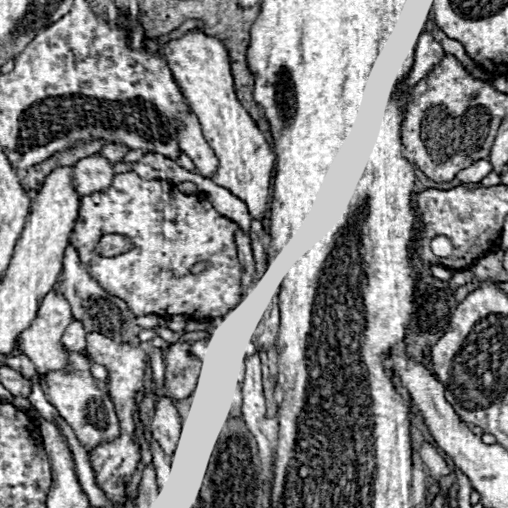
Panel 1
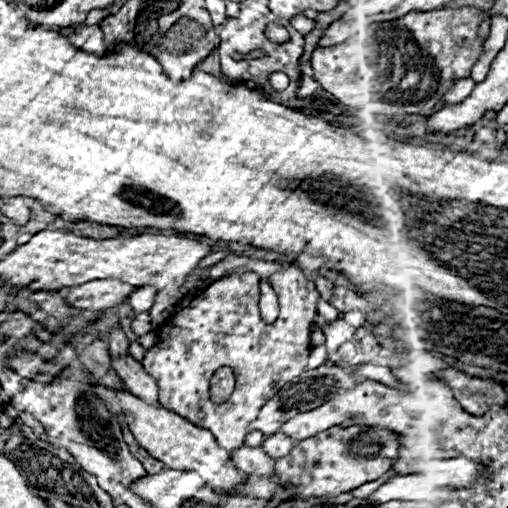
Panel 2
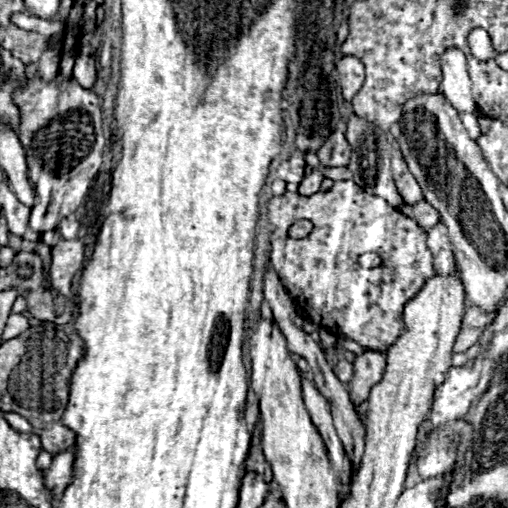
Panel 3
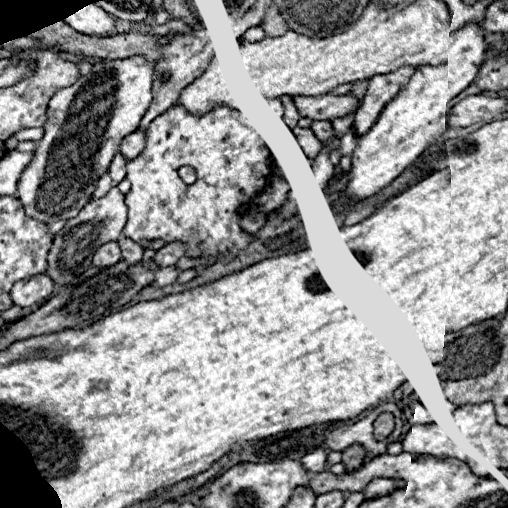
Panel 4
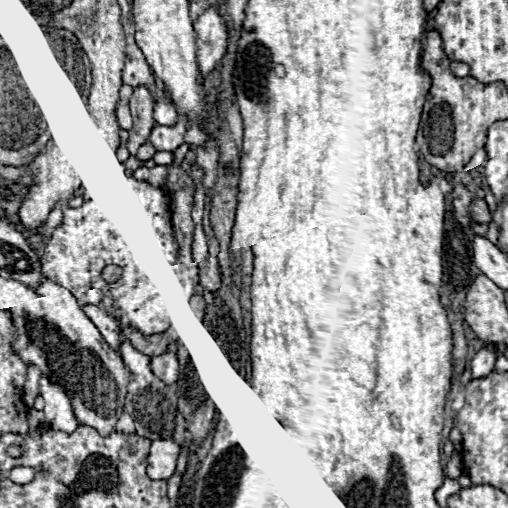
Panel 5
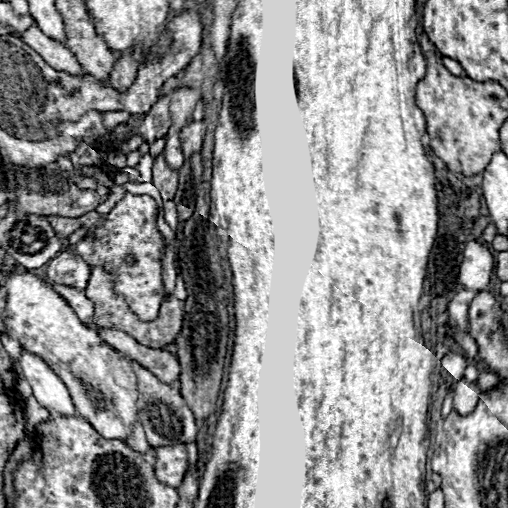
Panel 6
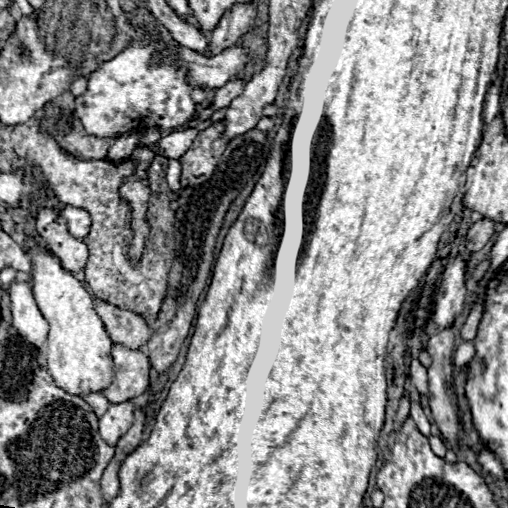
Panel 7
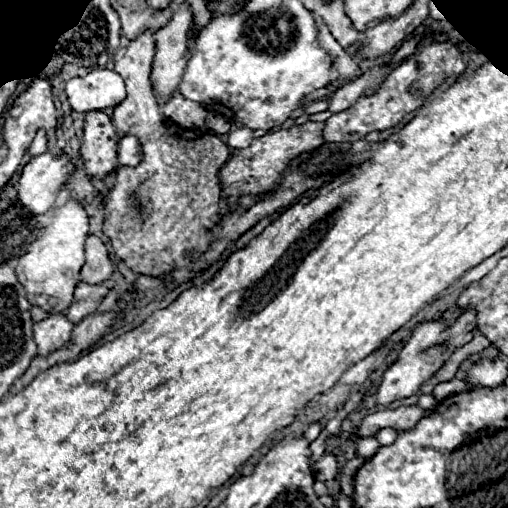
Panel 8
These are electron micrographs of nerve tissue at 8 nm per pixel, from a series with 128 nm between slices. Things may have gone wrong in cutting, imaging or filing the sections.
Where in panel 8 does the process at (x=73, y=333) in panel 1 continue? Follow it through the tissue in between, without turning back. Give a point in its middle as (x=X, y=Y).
(x=130, y=152)

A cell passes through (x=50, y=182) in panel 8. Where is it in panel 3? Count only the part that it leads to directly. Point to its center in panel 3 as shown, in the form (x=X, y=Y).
(x=455, y=84)

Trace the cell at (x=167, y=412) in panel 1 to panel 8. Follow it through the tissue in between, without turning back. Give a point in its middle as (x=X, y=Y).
(x=48, y=336)

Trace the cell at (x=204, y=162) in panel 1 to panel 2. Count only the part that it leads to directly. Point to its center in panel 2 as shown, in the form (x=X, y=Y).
(x=98, y=294)

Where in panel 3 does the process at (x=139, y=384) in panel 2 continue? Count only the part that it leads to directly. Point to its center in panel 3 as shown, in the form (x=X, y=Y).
(x=367, y=368)

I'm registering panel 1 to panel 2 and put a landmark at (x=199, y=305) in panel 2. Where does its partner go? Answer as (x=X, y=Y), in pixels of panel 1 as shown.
(x=197, y=208)

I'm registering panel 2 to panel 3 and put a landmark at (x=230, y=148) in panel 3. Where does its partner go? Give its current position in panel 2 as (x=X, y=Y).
(x=353, y=243)

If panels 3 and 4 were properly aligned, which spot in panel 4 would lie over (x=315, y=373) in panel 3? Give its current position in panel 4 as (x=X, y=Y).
(x=334, y=146)

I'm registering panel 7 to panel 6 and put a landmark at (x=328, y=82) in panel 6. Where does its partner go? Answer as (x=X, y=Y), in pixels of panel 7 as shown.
(x=372, y=130)

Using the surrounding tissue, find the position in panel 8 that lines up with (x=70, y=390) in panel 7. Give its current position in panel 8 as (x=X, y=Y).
(x=24, y=278)

